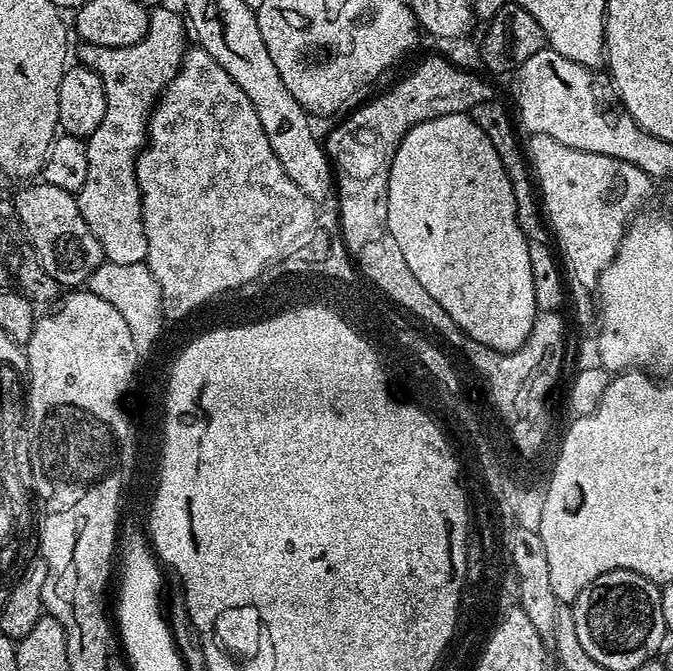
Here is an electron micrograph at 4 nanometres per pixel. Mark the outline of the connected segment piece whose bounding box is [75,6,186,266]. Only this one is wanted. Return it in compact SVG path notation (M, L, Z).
M157 6L148 13L148 33L129 48L107 48L81 43L79 63L102 78L106 90L106 114L98 130L86 138L86 182L75 193L78 210L98 238L107 263L118 266L143 264L148 259L146 230L142 222L142 198L136 177L136 157L148 138L148 119L160 93L176 77L184 60L186 20L175 7Z

